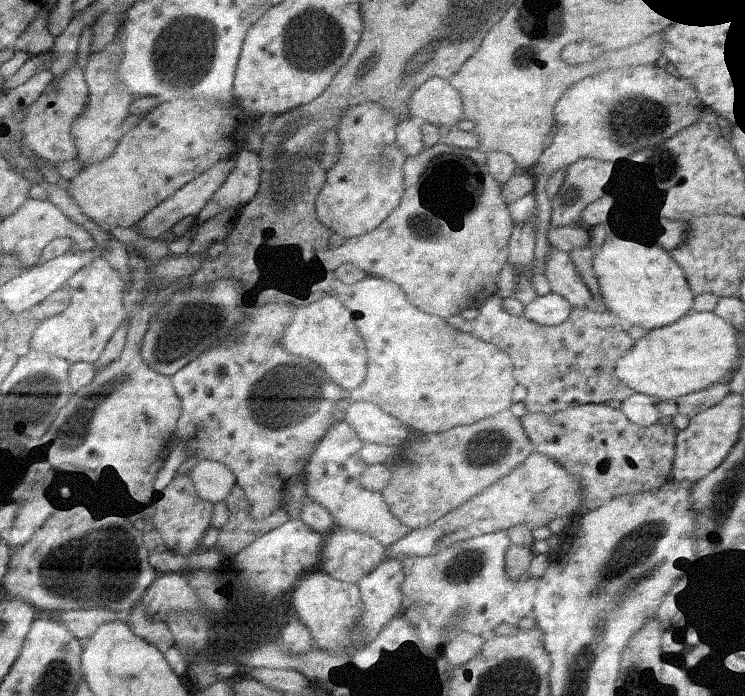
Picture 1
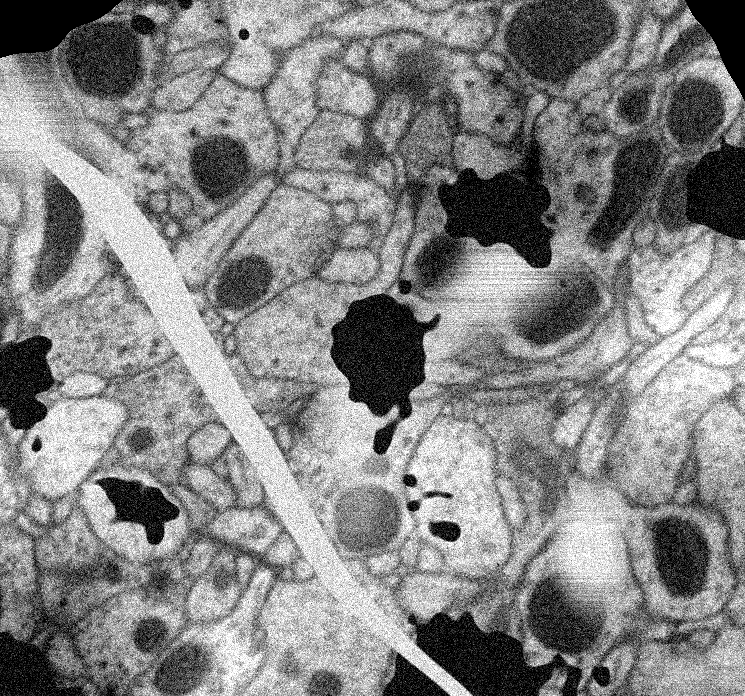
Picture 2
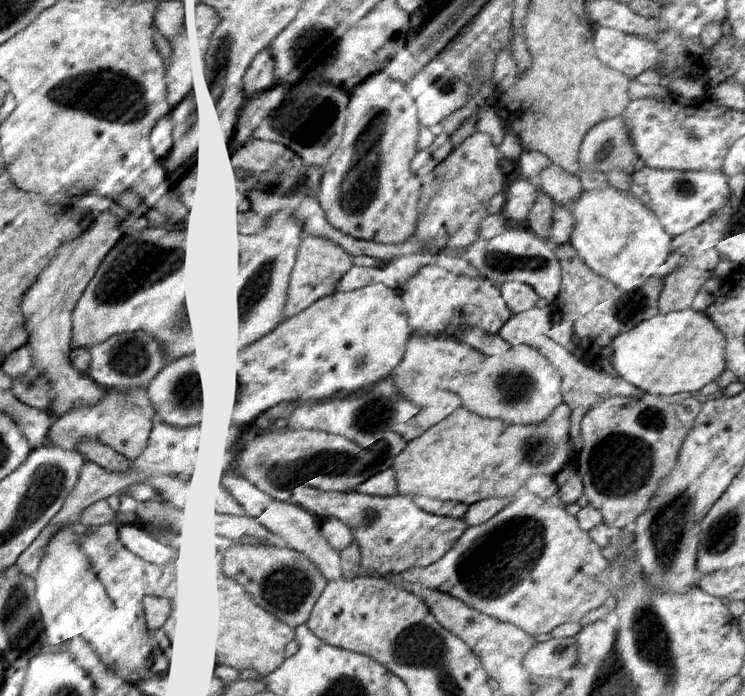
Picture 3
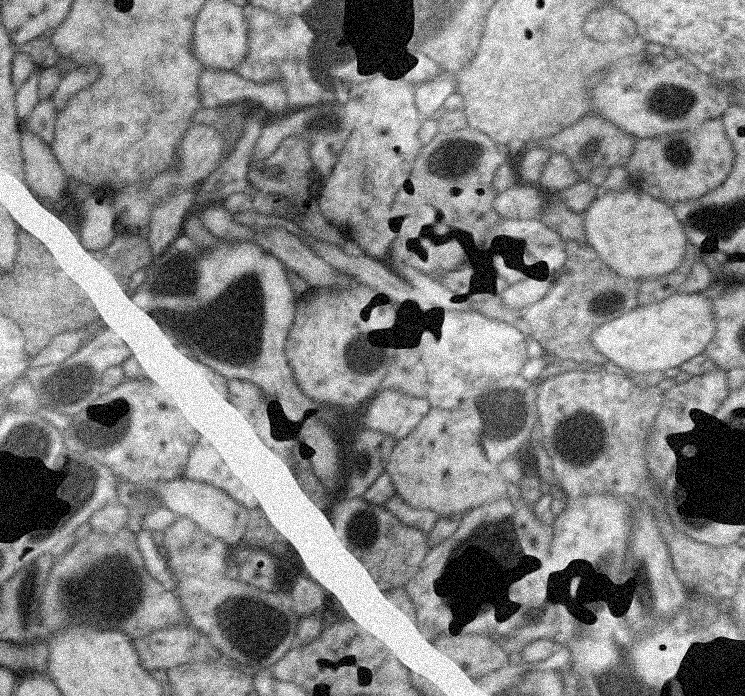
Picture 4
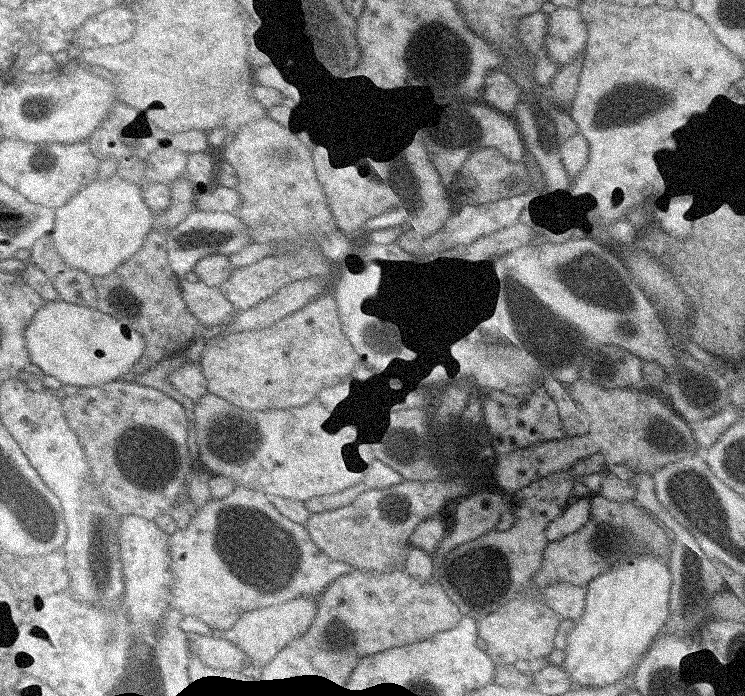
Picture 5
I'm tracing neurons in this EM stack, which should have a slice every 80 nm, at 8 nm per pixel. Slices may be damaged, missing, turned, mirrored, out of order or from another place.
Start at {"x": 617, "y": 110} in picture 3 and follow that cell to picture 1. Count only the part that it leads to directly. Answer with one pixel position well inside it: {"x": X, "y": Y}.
{"x": 509, "y": 88}

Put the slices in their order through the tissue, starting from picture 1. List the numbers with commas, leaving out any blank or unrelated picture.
1, 2, 4, 5, 3

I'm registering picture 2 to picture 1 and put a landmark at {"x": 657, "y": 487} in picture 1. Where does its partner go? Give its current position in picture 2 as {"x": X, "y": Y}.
{"x": 45, "y": 327}

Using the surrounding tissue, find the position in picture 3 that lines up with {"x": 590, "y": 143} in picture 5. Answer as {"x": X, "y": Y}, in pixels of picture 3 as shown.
{"x": 144, "y": 135}

